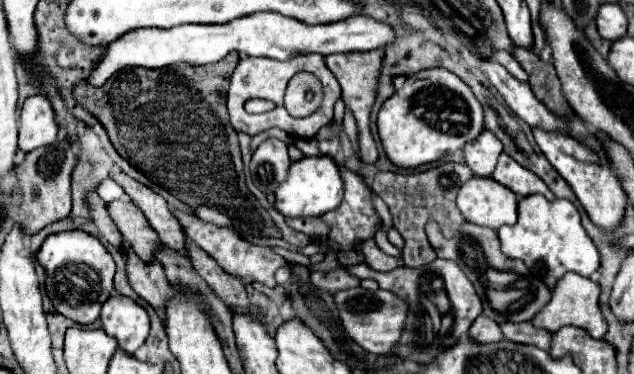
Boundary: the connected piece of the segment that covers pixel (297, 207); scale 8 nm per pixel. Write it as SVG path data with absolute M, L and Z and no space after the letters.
M304 156L290 166L286 182L276 190L276 210L284 216L320 216L324 212L336 210L344 198L344 180L340 168L332 156Z

